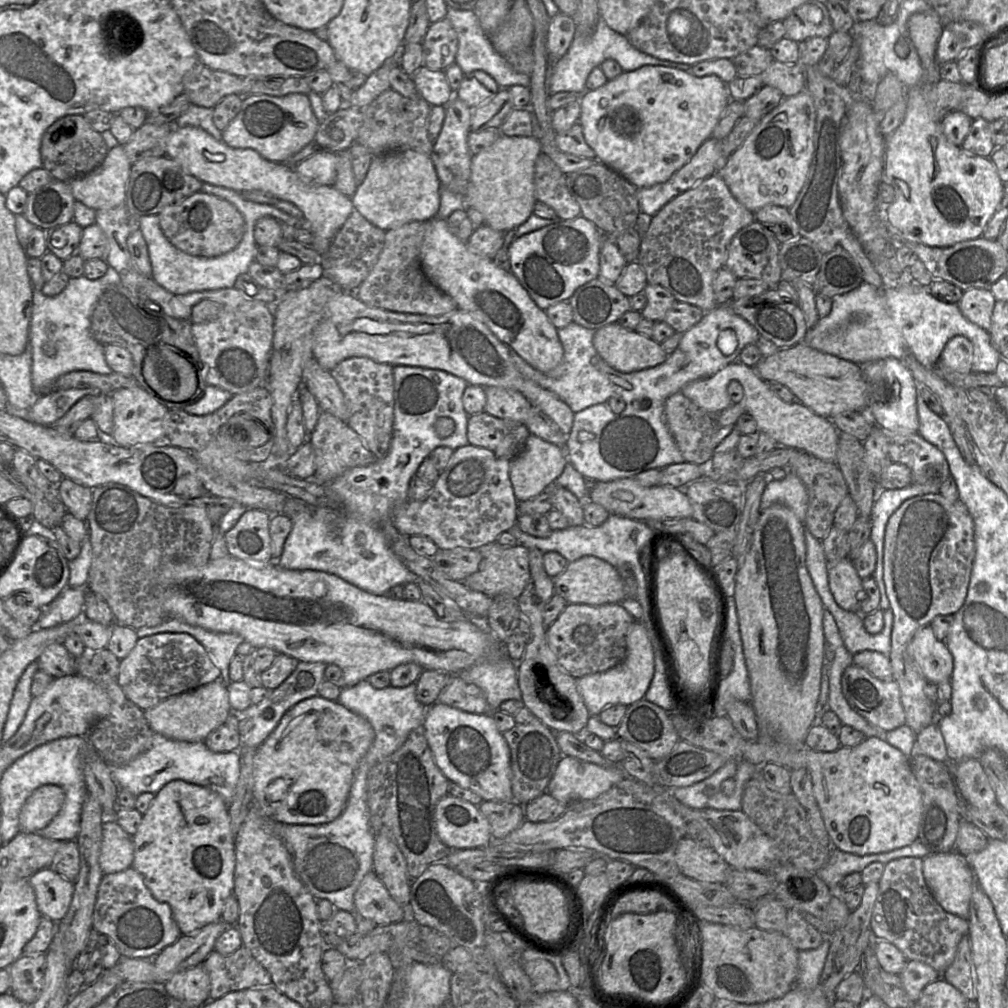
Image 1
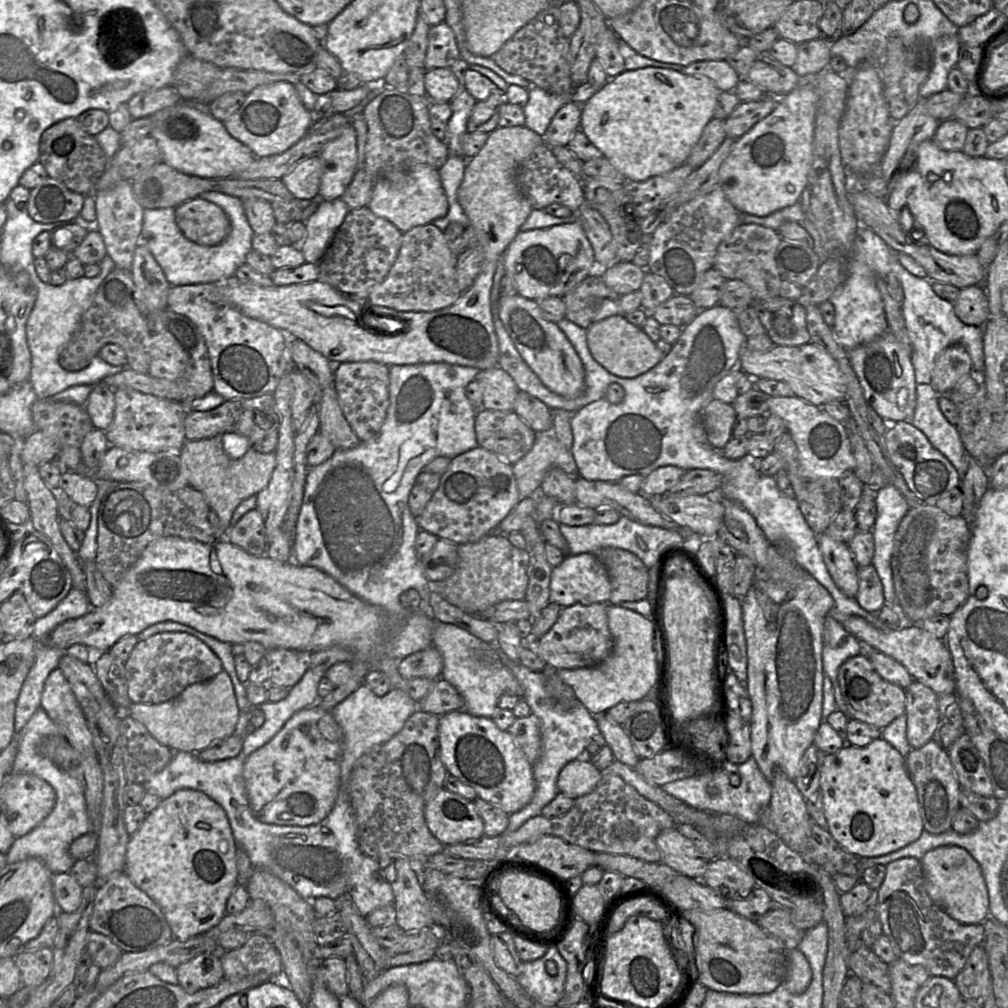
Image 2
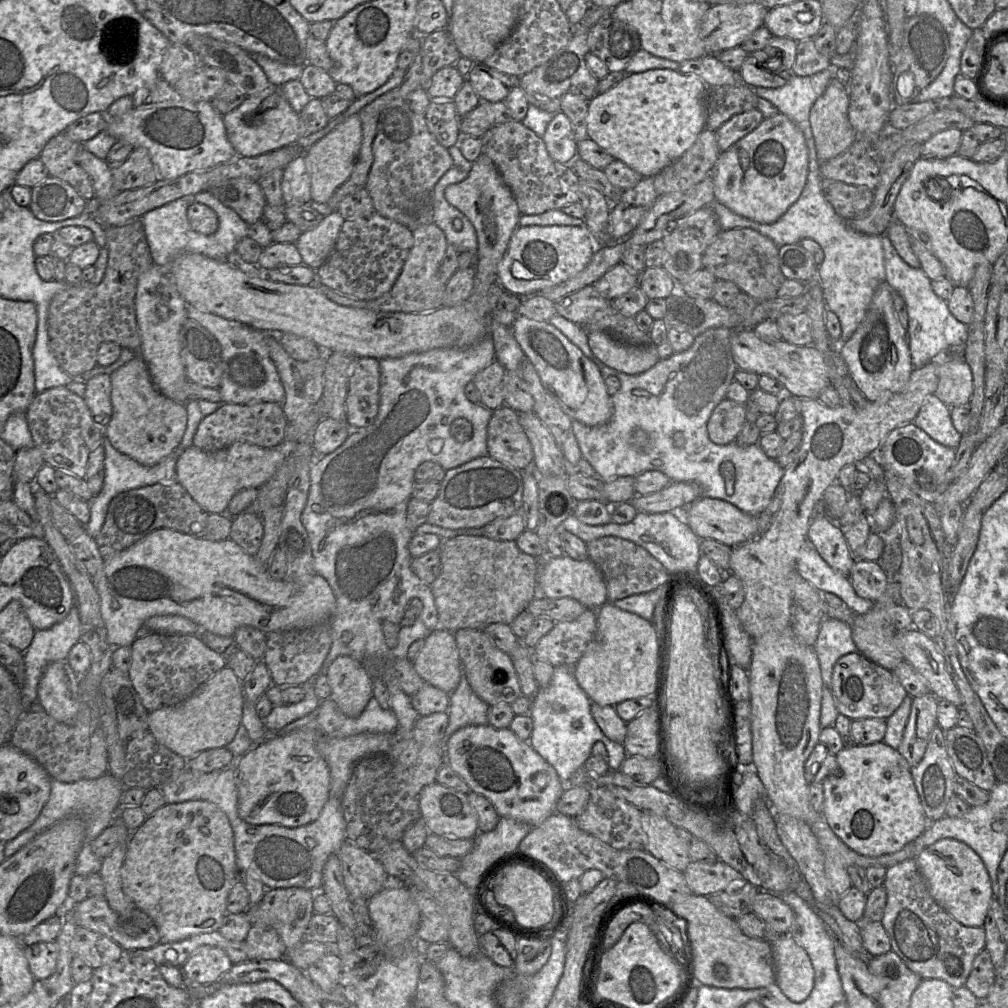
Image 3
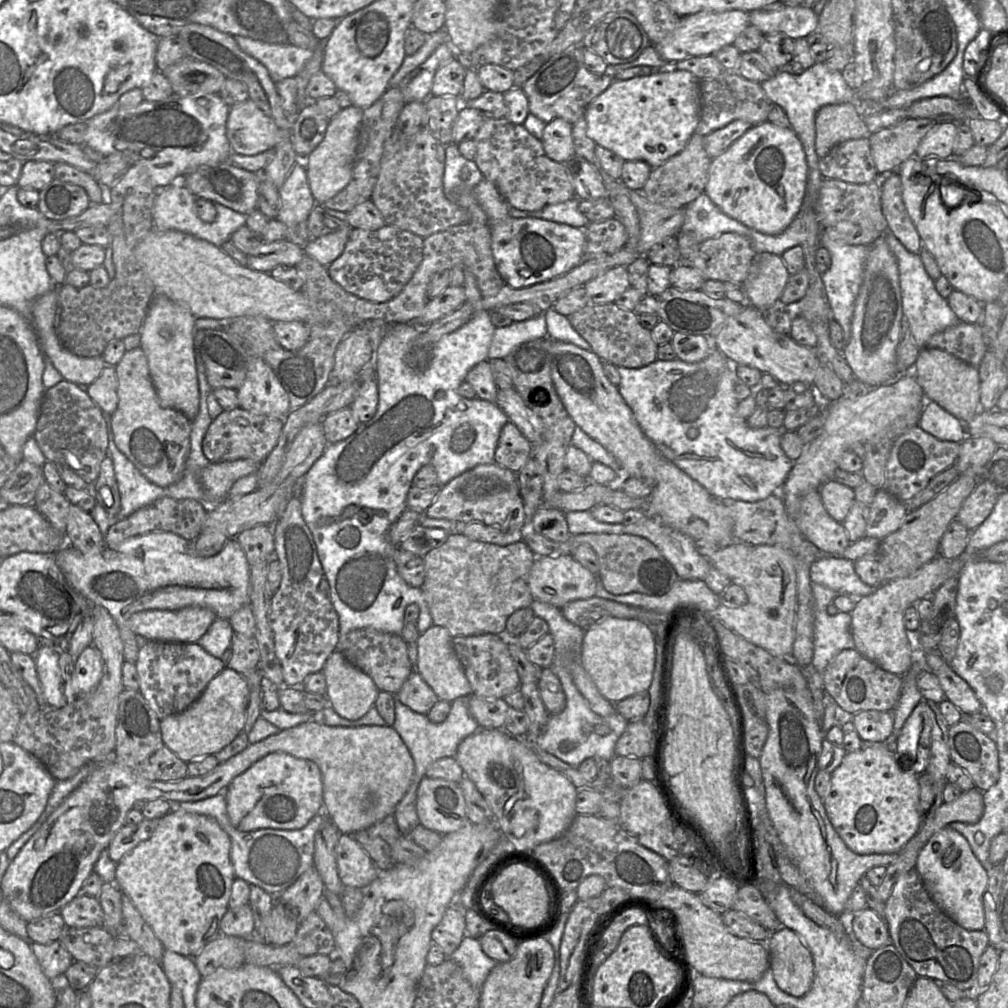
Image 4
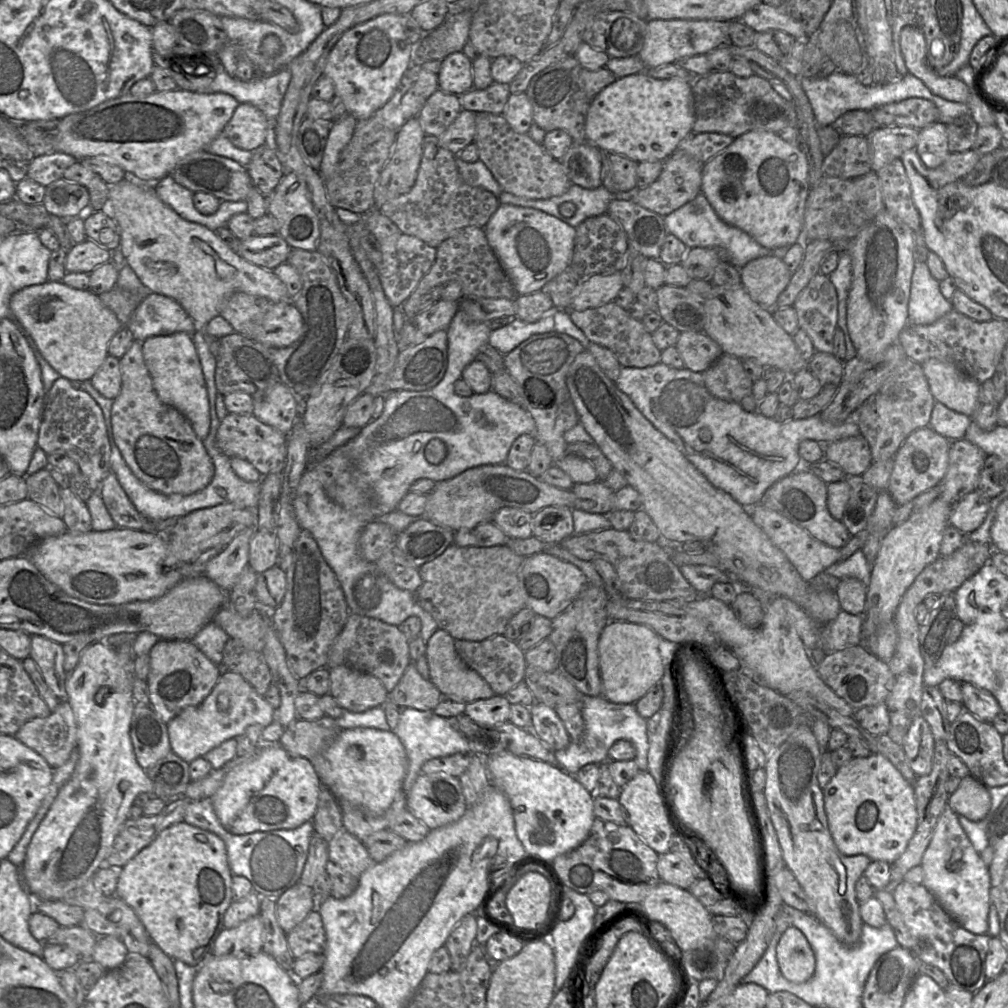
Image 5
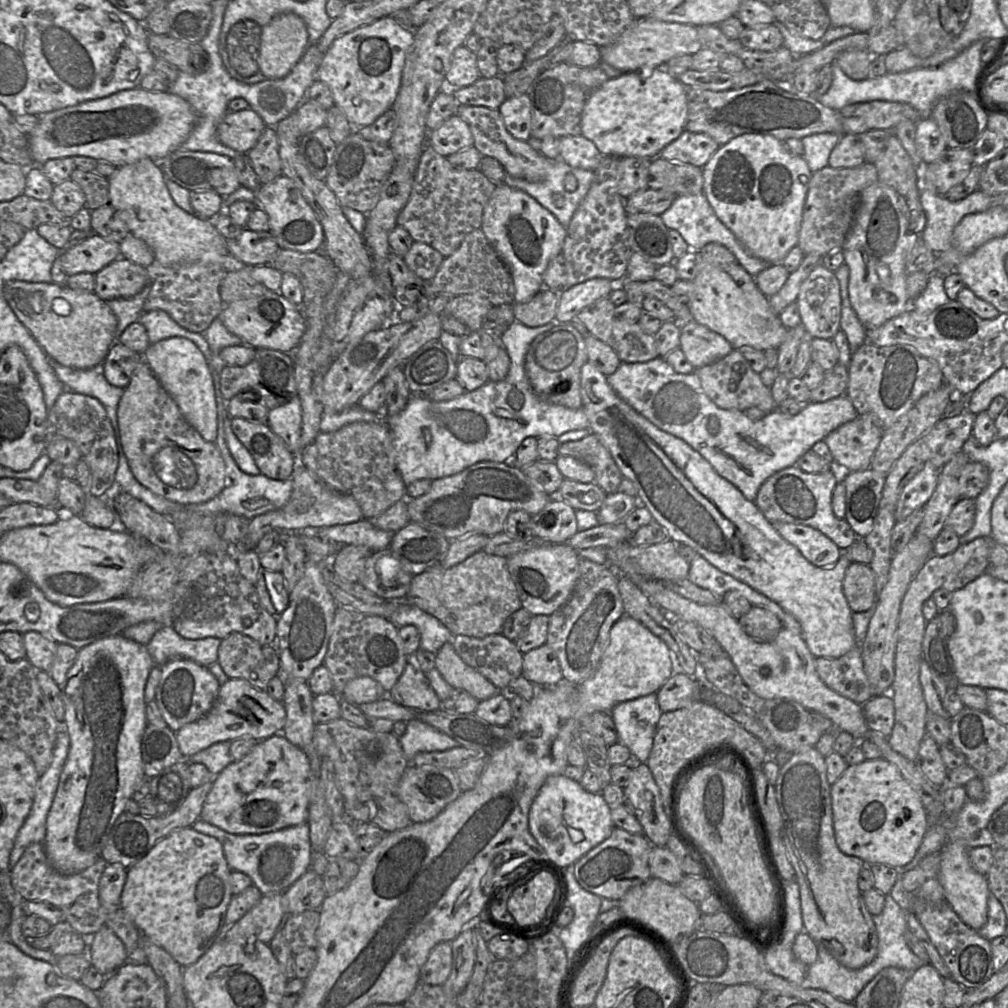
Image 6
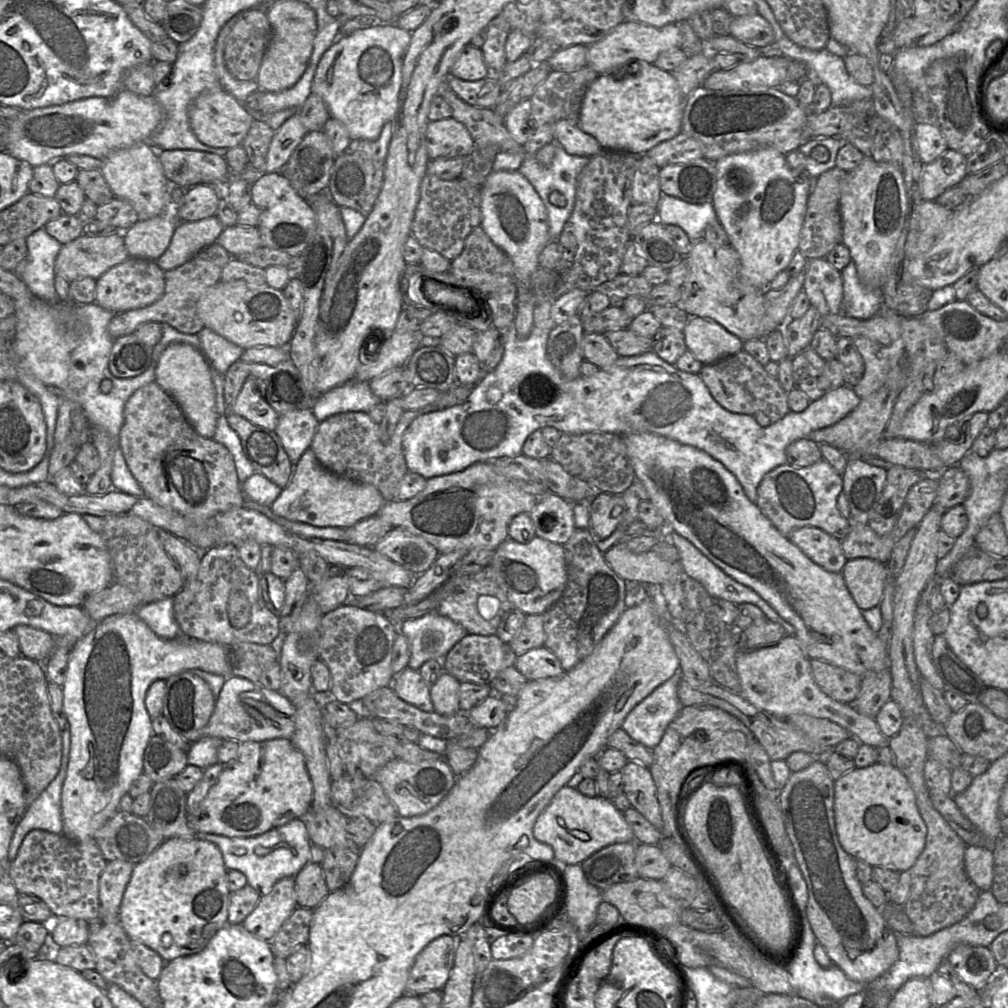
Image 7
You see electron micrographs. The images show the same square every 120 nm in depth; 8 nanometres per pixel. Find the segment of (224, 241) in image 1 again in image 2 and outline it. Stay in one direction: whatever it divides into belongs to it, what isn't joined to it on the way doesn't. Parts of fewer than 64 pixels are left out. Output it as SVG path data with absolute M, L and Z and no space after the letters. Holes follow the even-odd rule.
M200 197L177 206L175 221L188 240L202 246L219 245L231 231L230 220L223 209Z

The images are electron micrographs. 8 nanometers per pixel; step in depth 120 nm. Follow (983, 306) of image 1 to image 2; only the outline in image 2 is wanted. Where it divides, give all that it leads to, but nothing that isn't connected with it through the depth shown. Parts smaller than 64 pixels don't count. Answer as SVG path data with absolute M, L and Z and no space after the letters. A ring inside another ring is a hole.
M984 285L961 288L953 302L957 317L965 324L983 326L990 318L989 301Z

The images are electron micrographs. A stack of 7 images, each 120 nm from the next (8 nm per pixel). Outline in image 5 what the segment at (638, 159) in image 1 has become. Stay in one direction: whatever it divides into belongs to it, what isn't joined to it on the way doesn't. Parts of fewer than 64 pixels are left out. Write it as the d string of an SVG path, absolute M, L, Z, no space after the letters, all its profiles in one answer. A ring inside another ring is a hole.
M645 71L617 78L592 100L585 120L586 142L607 153L616 153L638 163L665 161L692 132L695 121L692 84L682 79L656 79Z

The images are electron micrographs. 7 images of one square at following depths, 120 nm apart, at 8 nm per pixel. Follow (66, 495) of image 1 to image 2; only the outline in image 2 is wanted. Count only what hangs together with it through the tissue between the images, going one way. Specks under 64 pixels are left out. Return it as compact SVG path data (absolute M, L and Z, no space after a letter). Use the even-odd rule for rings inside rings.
M64 471L61 474L60 490L56 492L64 492L75 503L89 508L94 501L98 491L97 481L87 475L79 474L74 471Z

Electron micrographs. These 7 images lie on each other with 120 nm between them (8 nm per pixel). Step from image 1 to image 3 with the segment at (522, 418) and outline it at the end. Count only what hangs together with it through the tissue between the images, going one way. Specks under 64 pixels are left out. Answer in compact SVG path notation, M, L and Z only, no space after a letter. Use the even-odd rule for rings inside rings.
M497 361L492 362L471 380L480 393L480 403L494 411L504 402L504 376L506 369Z

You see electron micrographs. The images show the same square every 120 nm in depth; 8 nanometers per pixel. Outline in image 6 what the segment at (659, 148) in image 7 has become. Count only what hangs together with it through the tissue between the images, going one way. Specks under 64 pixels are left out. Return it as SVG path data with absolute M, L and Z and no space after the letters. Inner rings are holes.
M683 131L673 142L664 147L659 157L677 163L688 163L702 168L720 145L709 135Z

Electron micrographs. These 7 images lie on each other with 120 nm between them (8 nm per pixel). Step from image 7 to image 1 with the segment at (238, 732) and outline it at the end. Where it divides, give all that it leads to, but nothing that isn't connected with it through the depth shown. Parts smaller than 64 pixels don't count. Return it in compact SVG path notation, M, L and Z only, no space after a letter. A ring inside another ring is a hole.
M217 679L162 700L144 710L144 716L154 733L176 741L199 742L204 741L213 730L223 725L230 711L227 685Z

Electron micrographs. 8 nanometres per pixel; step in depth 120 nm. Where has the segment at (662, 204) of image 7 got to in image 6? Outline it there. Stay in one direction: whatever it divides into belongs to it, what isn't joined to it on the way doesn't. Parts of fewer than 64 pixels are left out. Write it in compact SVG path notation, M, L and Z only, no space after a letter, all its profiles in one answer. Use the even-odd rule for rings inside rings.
M681 195L673 201L672 205L660 215L664 225L670 230L678 231L692 250L698 251L708 243L719 243L729 249L737 262L753 277L772 265L765 260L752 255L736 236L718 219L706 196Z

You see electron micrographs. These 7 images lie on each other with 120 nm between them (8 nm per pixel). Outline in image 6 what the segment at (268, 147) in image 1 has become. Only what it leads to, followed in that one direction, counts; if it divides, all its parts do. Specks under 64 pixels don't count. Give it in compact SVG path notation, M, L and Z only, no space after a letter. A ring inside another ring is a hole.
M251 108L227 112L217 127L217 138L238 153L248 153L267 125Z

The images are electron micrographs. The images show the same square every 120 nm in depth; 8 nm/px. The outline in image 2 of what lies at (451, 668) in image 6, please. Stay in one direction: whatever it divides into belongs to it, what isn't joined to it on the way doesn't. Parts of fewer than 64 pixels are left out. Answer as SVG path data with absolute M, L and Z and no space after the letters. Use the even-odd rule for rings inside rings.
M431 645L399 660L398 670L407 681L418 677L436 680L441 677L443 659L440 652Z

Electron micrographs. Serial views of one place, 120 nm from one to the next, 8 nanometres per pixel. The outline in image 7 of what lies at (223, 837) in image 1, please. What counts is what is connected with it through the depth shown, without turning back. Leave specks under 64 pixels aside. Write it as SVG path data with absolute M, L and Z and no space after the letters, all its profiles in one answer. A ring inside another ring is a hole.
M196 837L164 840L144 860L134 864L119 909L122 929L130 940L140 941L165 962L202 951L213 935L227 924L230 895L227 871L221 851L213 842Z

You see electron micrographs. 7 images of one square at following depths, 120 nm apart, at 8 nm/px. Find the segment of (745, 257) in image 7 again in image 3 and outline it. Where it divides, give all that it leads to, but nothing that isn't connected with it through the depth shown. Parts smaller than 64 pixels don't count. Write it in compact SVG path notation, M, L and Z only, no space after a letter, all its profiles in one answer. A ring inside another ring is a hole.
M784 114L764 120L729 149L721 152L712 170L715 201L761 224L776 222L801 195L808 176L808 148L802 131Z

